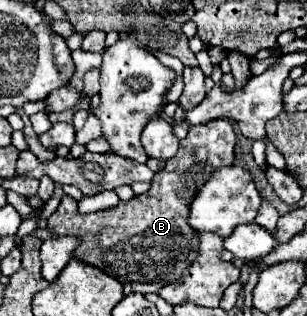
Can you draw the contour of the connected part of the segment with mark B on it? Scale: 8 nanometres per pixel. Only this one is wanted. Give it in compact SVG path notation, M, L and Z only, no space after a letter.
M218 118L206 124L192 126L188 130L188 136L180 142L180 150L174 158L168 158L164 168L154 174L150 190L144 194L136 194L130 202L120 202L116 208L92 212L92 214L78 214L76 200L70 196L64 196L58 210L48 218L48 228L56 232L56 236L66 234L78 234L82 238L80 246L76 248L74 256L78 260L84 260L92 266L98 266L102 272L110 274L124 286L124 294L130 292L158 292L162 286L170 282L178 282L184 274L184 270L198 258L198 232L188 224L188 212L190 202L194 200L194 194L210 180L212 170L220 170L224 166L234 164L234 144L236 144L236 132L230 124L230 120Z

